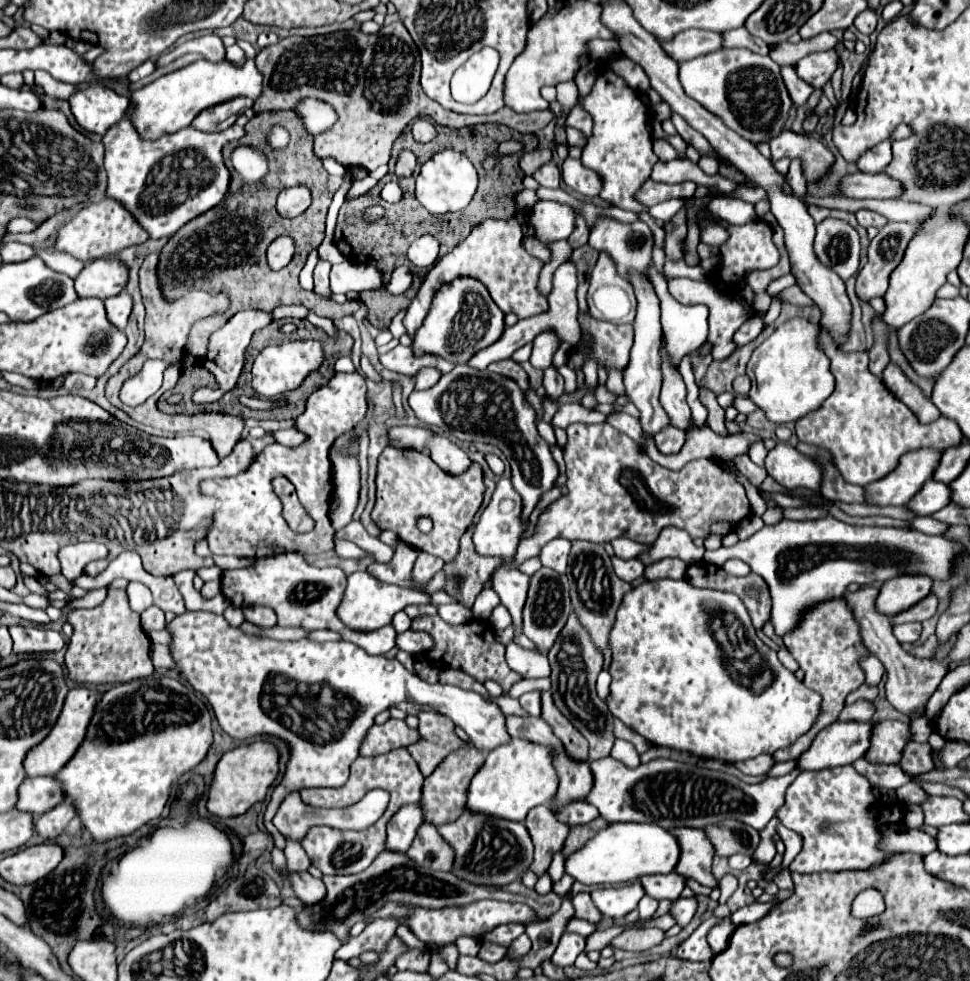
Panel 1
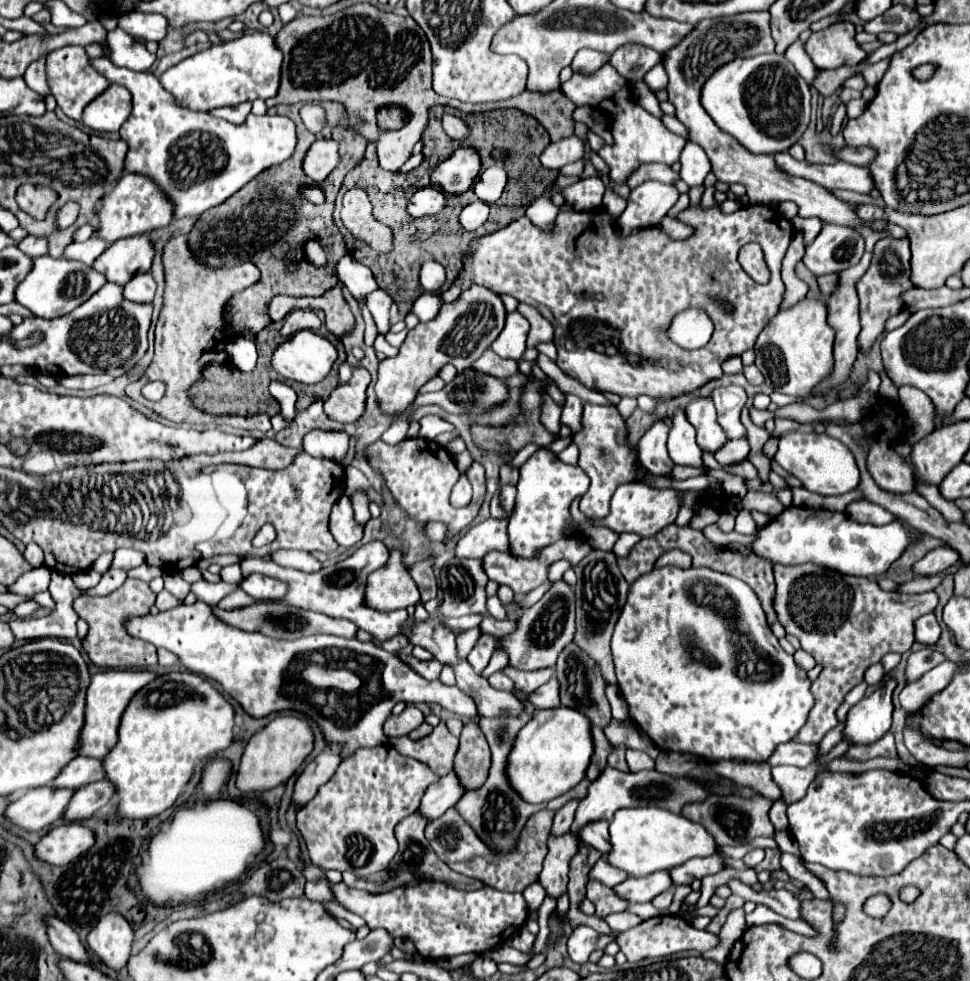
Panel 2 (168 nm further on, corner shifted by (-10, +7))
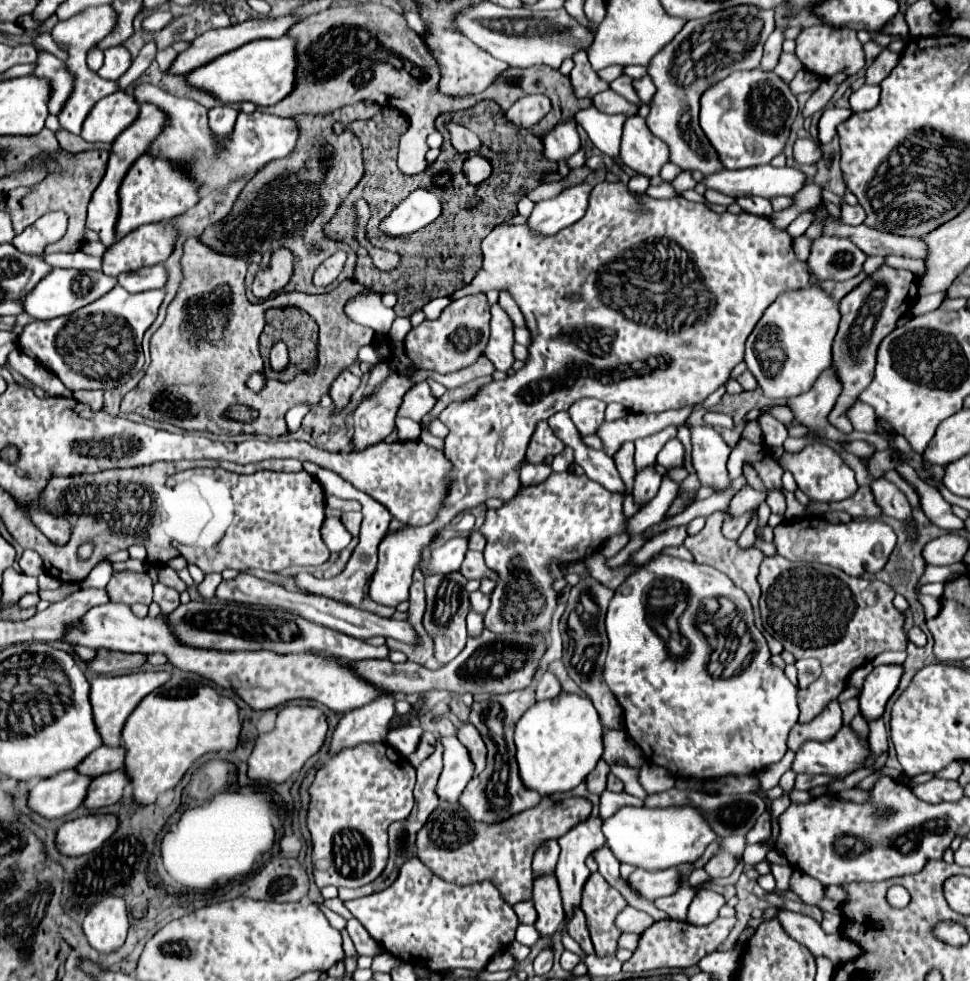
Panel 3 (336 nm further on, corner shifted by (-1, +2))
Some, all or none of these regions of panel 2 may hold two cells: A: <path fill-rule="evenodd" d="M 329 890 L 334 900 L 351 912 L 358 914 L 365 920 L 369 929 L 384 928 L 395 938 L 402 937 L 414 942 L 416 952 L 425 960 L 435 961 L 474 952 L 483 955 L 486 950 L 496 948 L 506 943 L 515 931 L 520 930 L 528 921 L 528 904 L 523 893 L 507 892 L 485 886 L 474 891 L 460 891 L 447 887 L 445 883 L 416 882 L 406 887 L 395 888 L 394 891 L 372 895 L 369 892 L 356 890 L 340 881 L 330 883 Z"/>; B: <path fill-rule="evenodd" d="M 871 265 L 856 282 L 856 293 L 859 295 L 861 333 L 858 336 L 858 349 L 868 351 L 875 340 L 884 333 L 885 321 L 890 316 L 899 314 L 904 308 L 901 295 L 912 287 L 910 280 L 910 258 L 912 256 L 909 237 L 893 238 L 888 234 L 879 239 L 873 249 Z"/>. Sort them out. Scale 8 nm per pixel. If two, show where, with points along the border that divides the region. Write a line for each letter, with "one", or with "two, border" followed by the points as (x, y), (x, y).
A: one
B: one

